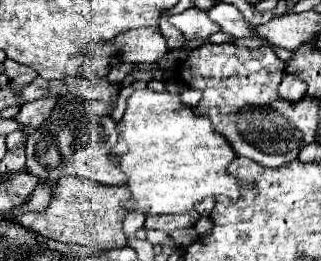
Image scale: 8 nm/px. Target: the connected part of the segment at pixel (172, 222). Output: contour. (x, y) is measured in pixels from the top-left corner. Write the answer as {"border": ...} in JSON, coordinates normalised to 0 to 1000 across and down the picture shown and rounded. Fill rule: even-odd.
{"border":[[[586,805],[579,820],[511,820],[511,828],[455,828],[455,874],[505,881],[536,897],[555,874],[592,874],[623,835],[611,805]]]}

